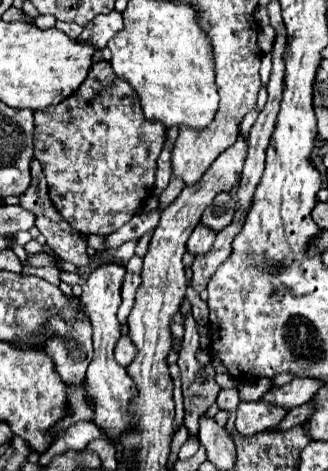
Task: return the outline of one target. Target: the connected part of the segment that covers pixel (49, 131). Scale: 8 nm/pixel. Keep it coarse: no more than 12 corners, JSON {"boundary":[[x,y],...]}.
{"boundary":[[108,62],[34,112],[34,156],[80,234],[154,188],[164,124]]}

